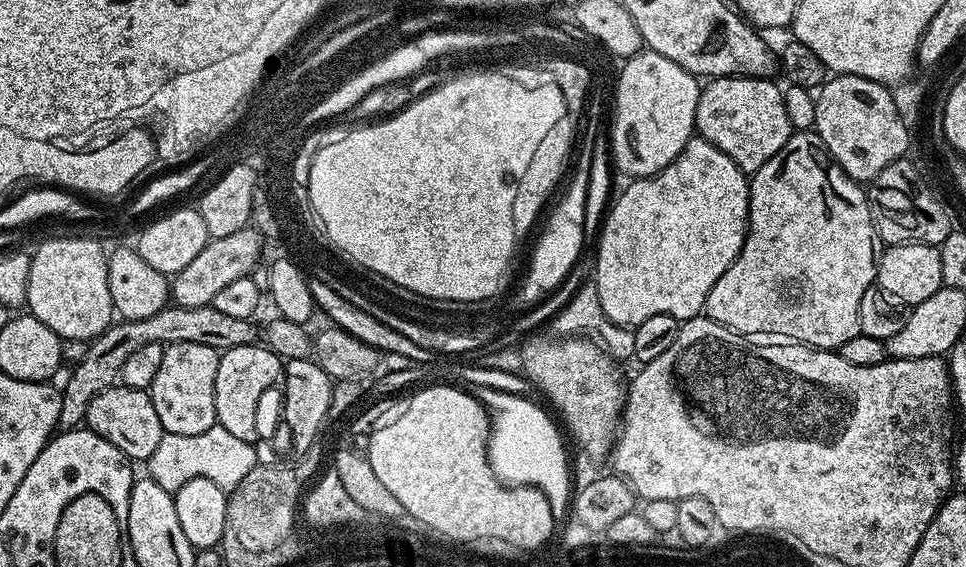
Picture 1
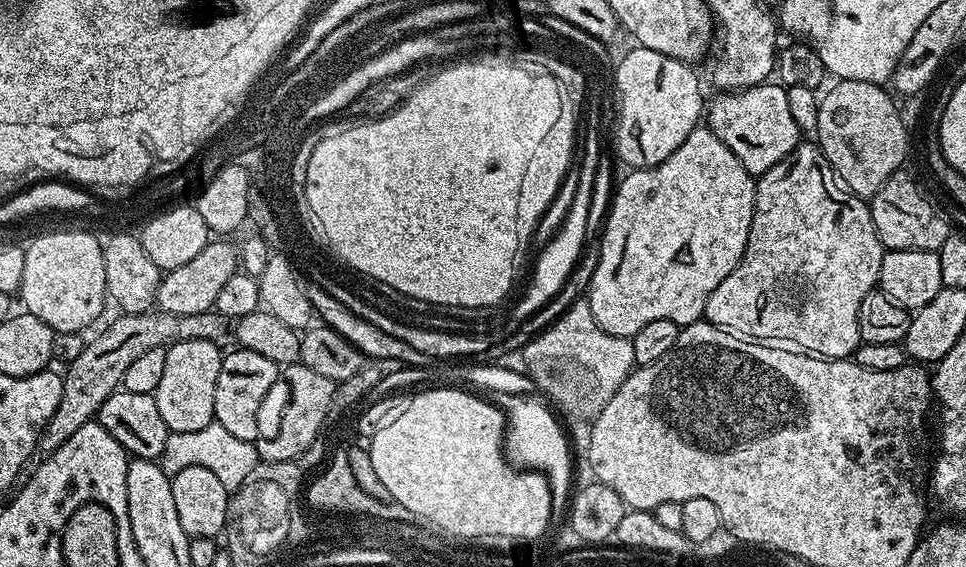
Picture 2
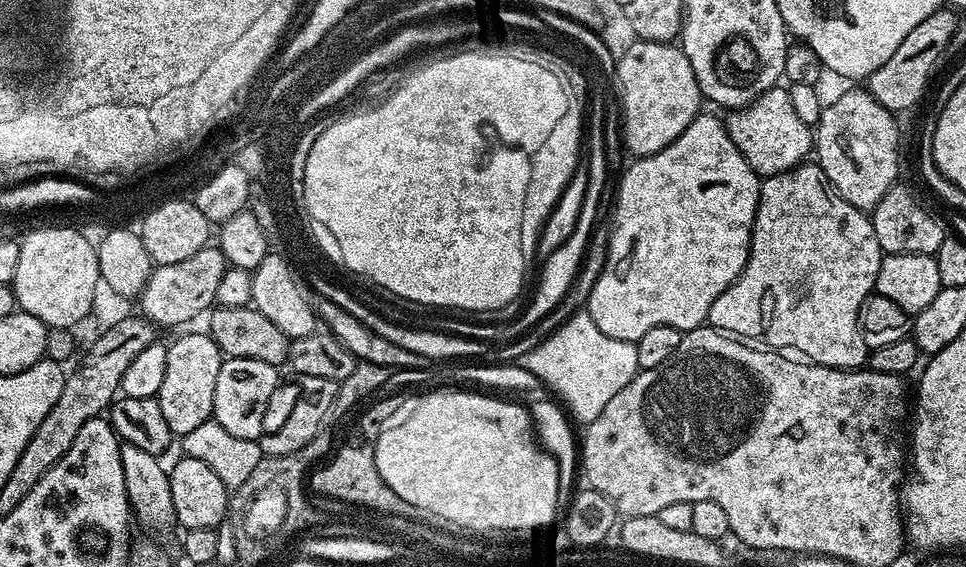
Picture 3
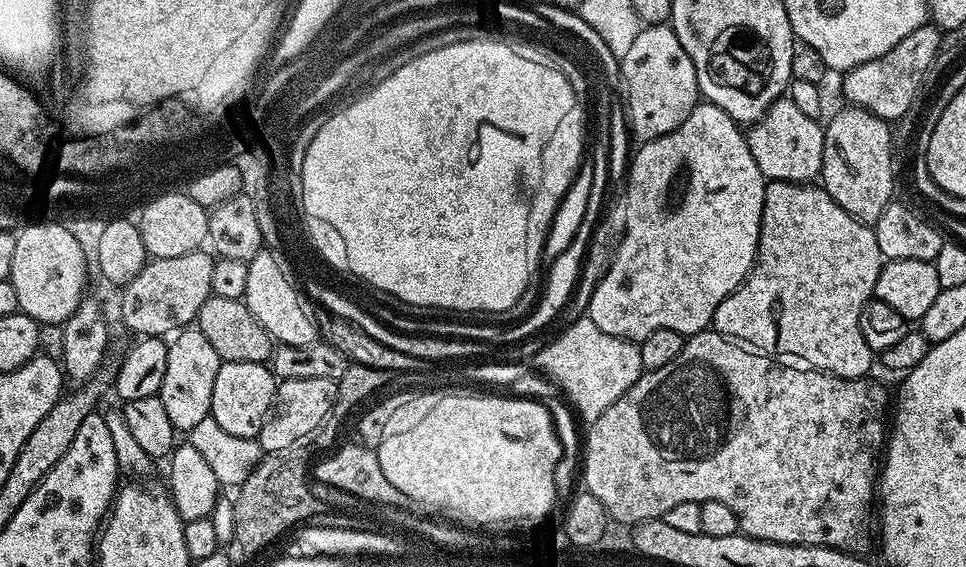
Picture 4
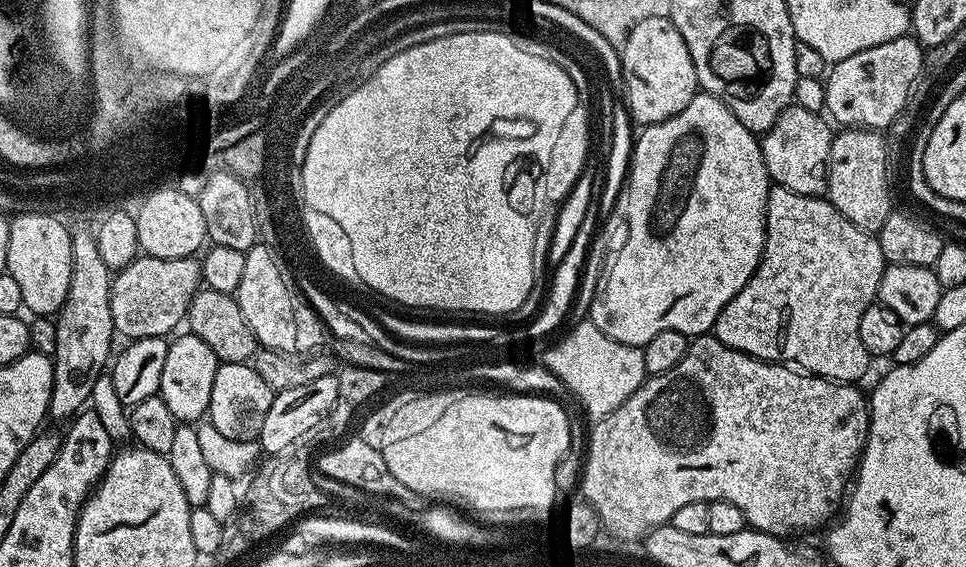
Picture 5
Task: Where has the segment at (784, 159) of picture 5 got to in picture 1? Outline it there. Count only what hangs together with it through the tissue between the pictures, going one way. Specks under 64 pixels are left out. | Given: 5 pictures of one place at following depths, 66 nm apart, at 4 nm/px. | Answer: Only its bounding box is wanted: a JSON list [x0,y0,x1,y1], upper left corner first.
[696,76,794,174]

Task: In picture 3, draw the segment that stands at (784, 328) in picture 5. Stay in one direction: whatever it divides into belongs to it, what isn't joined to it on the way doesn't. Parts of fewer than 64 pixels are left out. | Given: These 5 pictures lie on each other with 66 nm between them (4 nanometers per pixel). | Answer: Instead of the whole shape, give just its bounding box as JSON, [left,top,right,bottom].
[707,162,882,369]

